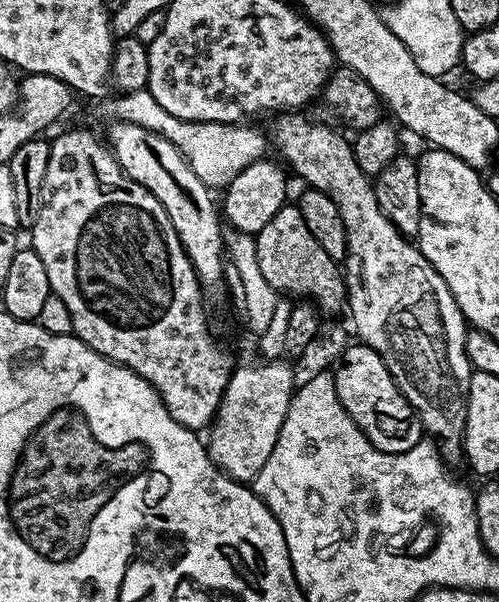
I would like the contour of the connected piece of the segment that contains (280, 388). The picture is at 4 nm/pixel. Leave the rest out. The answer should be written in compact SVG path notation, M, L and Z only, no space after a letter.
M282 359L237 366L222 394L218 414L209 428L208 450L214 464L237 483L253 484L272 454L293 399L292 365Z

